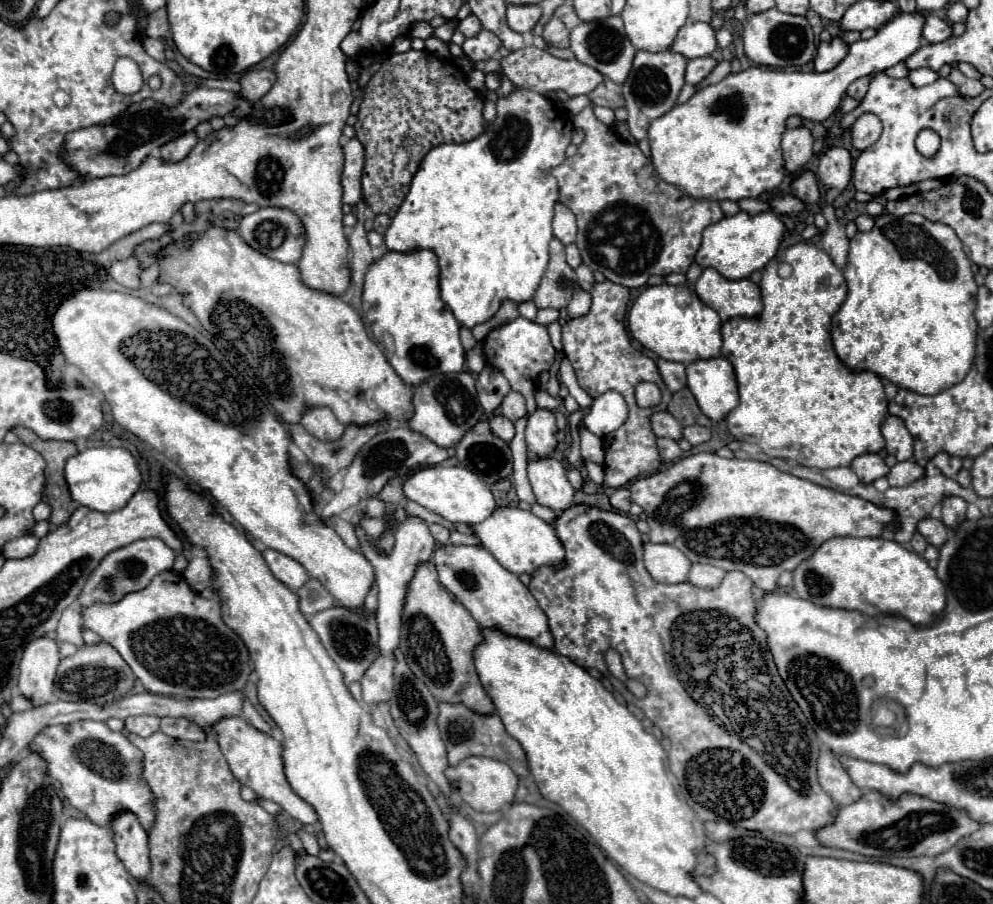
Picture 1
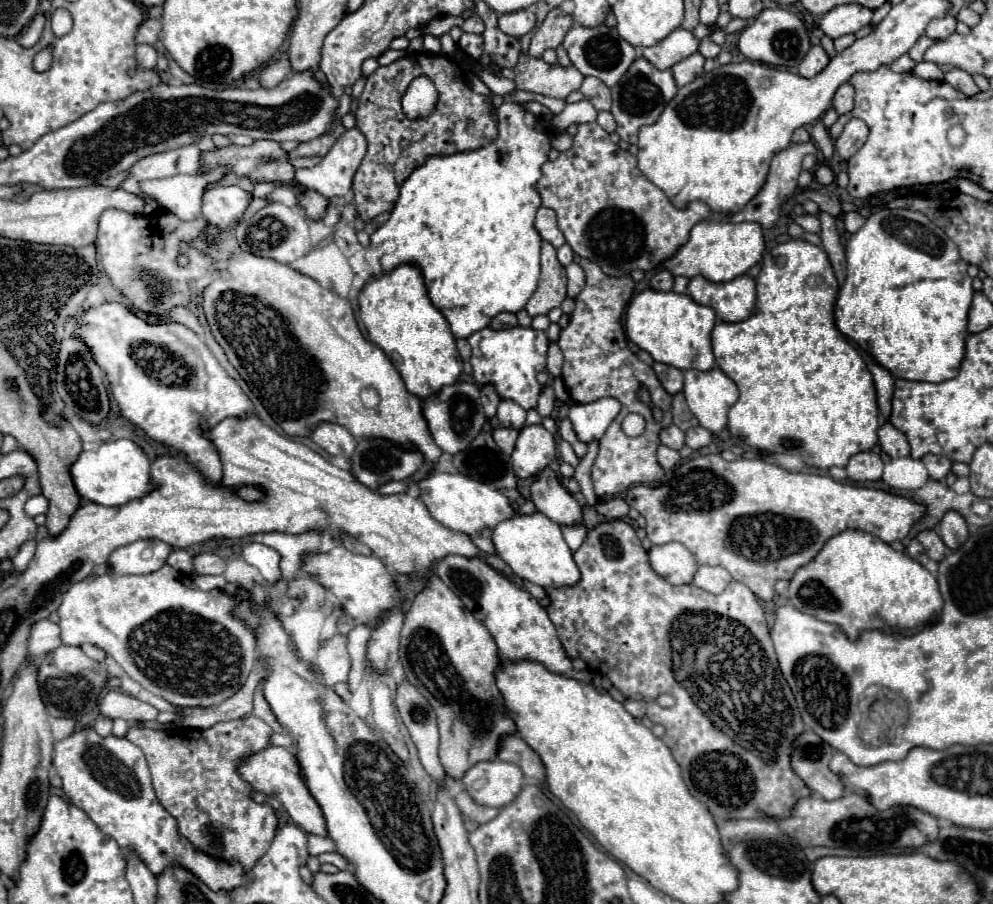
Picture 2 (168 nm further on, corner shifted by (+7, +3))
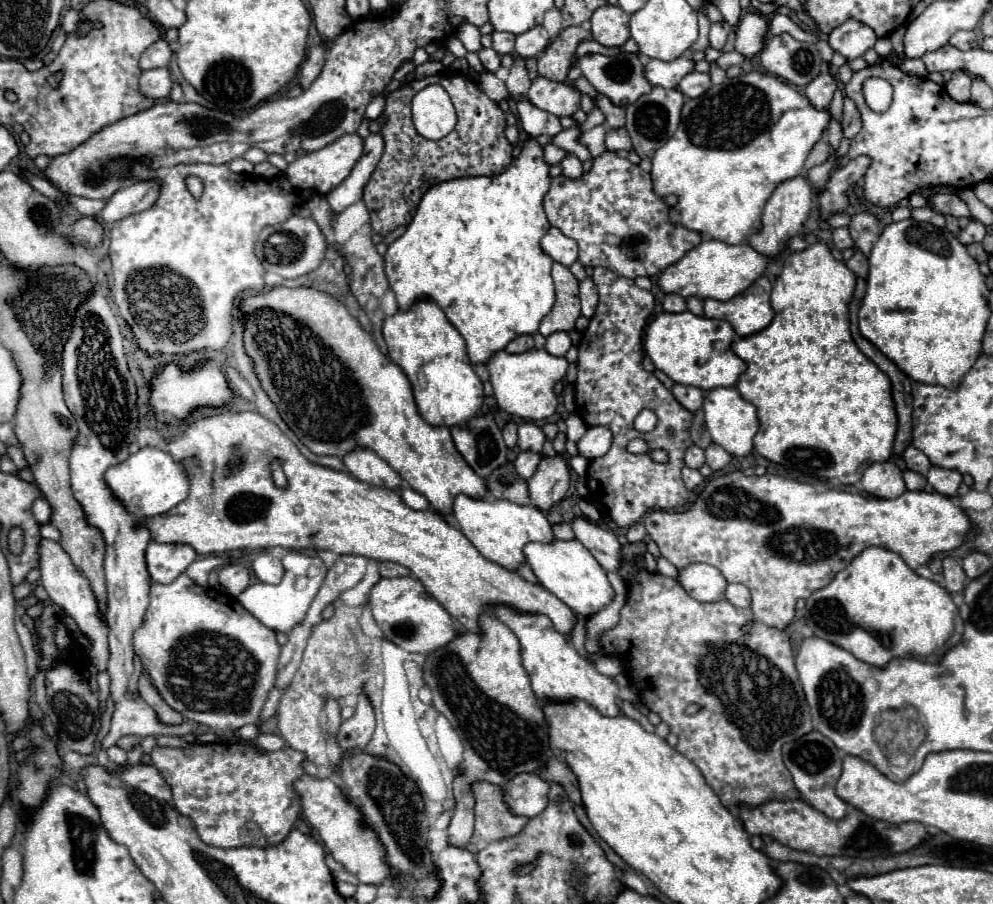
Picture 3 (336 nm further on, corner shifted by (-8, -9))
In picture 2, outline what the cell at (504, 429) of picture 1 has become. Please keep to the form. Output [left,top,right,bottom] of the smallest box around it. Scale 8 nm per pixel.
[492,428,518,456]

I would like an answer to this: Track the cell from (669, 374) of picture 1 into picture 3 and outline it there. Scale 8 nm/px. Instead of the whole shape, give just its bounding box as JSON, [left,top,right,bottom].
[671,384,703,412]

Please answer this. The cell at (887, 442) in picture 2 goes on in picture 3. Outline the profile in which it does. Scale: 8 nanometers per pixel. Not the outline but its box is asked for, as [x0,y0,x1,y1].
[903,446,931,474]

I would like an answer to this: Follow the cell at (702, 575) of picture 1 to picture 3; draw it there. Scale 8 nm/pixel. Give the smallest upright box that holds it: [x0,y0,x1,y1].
[725,584,751,608]

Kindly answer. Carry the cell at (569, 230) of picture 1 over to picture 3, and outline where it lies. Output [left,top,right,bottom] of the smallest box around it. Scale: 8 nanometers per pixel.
[541,228,577,266]

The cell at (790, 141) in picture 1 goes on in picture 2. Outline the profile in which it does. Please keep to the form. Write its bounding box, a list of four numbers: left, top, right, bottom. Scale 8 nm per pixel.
[730,142,816,230]

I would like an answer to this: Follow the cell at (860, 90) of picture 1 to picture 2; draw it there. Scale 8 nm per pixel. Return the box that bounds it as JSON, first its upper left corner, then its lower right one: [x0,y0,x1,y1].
[832,82,854,114]

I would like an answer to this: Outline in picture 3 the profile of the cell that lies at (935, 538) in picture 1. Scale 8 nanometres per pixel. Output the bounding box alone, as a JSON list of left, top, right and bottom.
[943,556,967,592]

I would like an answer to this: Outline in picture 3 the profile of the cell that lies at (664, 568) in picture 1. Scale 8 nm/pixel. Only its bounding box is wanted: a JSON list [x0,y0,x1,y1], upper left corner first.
[677,564,727,602]

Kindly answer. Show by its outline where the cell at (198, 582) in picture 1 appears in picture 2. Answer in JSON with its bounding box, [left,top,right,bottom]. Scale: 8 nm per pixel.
[194,552,226,574]

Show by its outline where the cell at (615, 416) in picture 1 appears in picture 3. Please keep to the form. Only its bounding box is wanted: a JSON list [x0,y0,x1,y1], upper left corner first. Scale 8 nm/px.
[577,426,613,460]

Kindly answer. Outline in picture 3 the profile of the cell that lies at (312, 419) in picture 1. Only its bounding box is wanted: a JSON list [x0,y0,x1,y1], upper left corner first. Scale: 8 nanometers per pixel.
[343,448,401,488]

